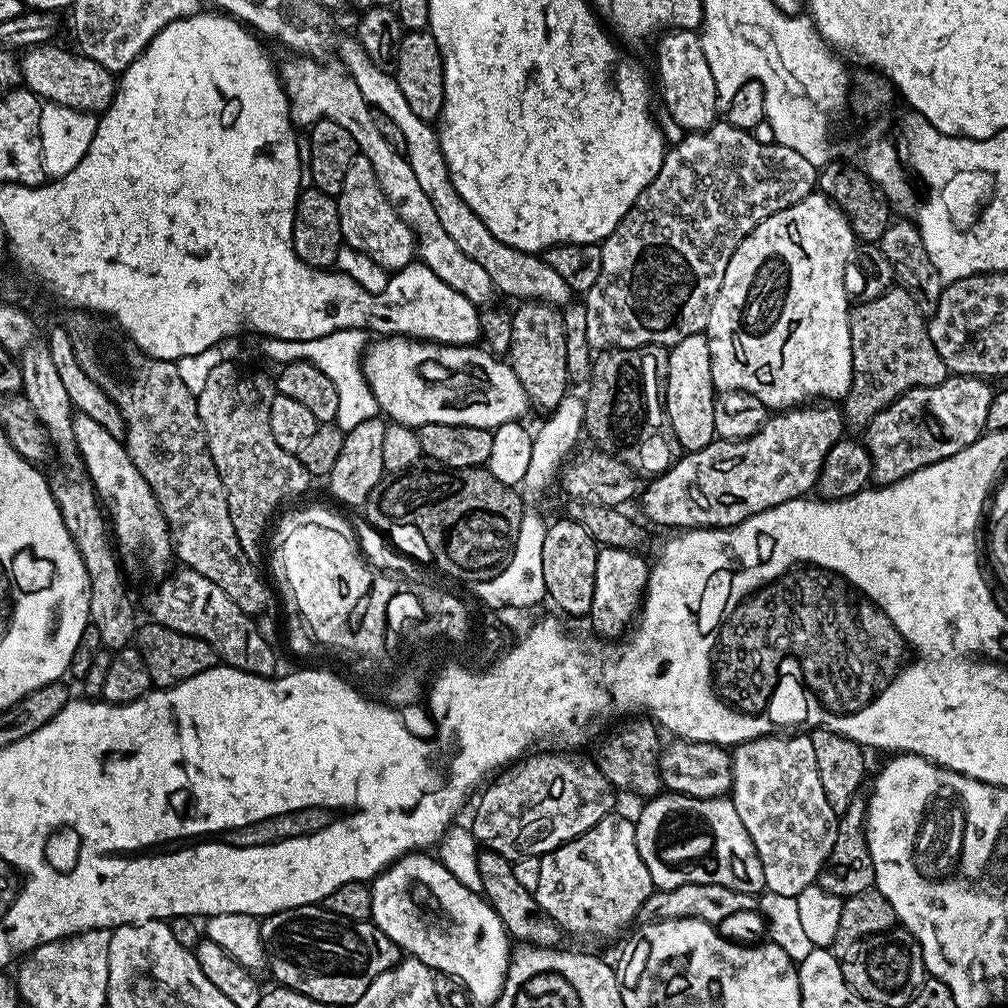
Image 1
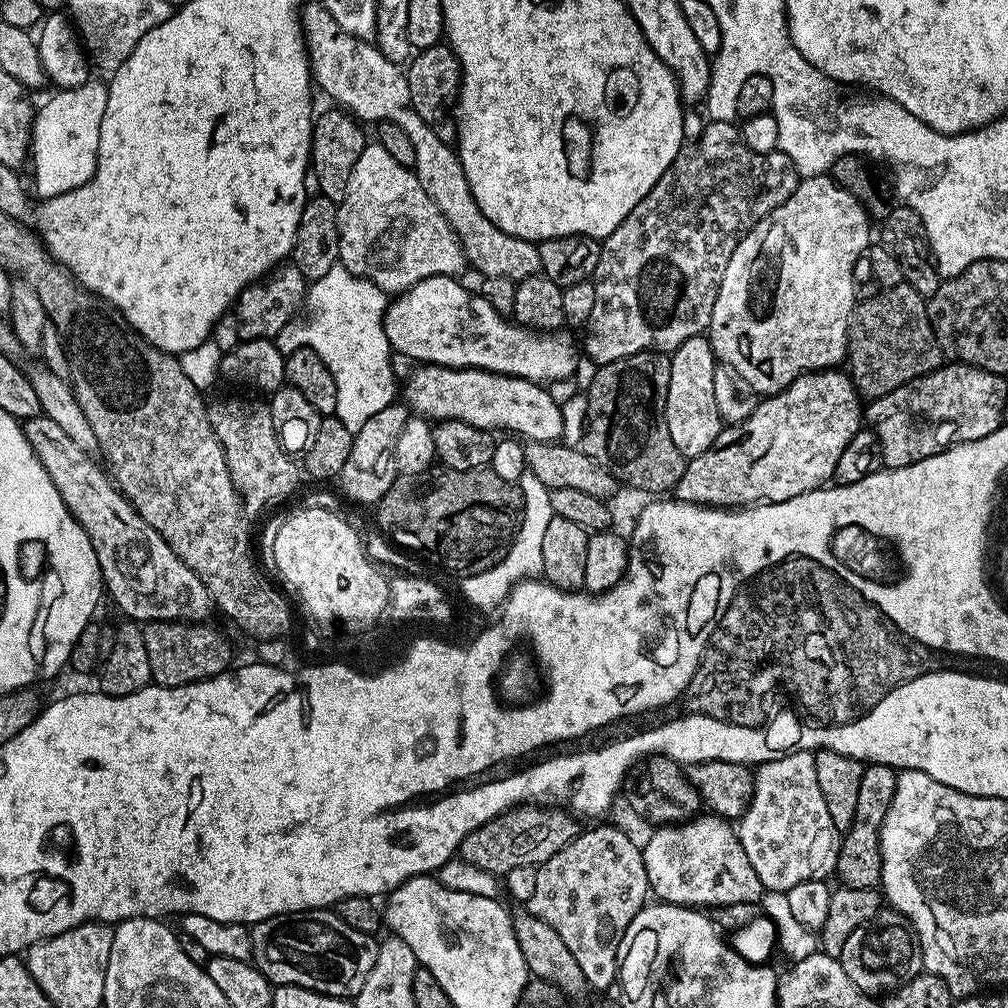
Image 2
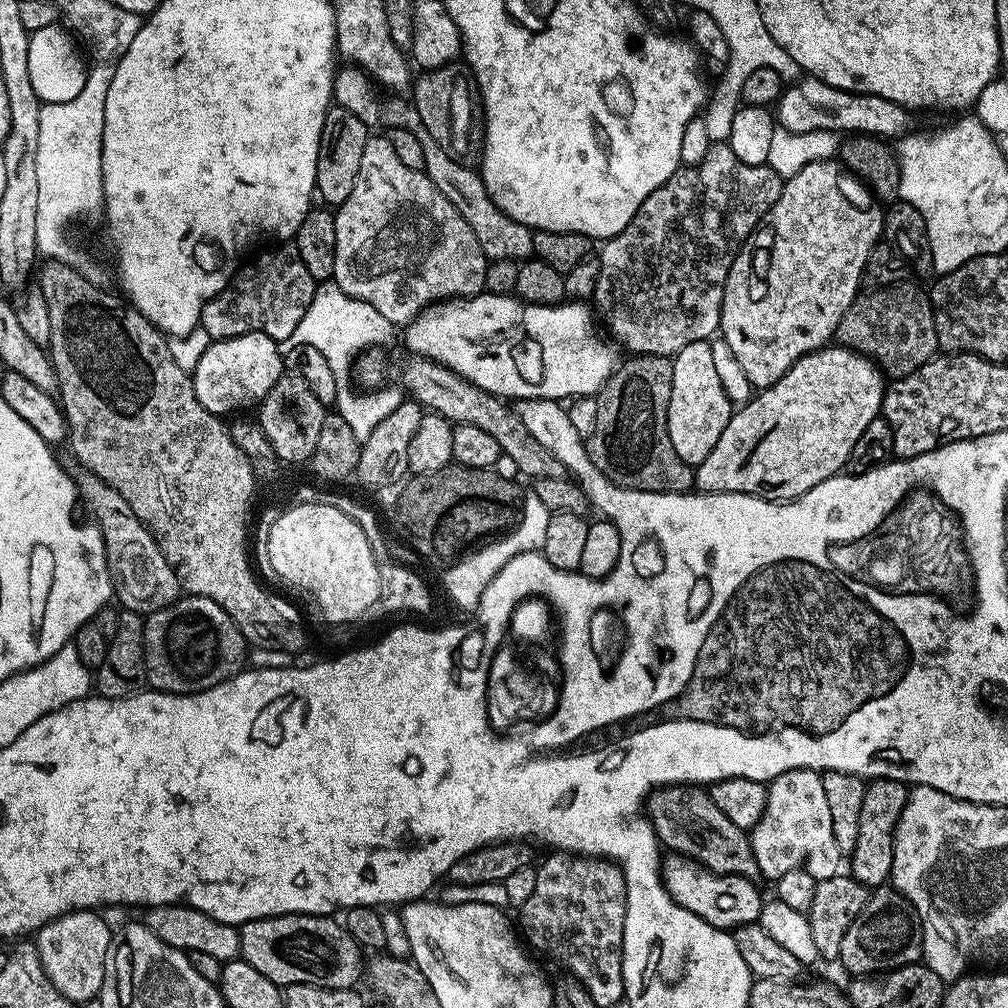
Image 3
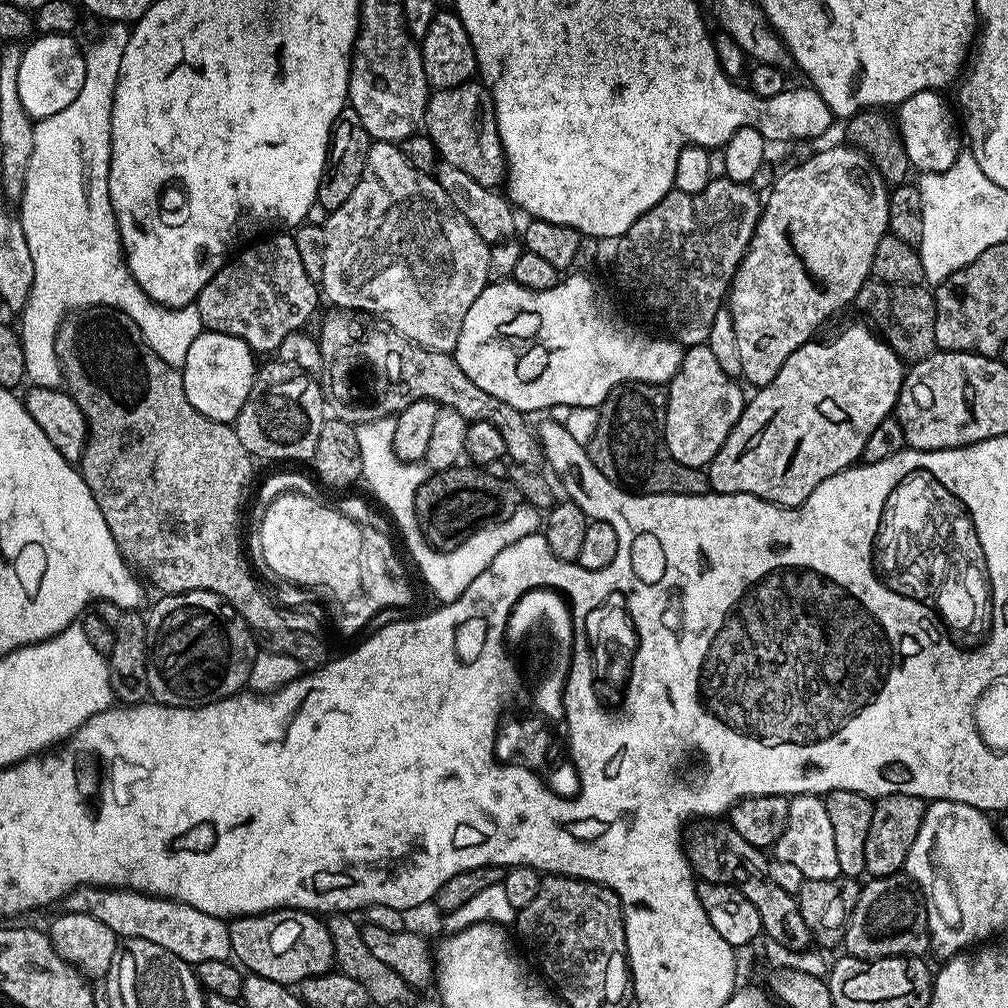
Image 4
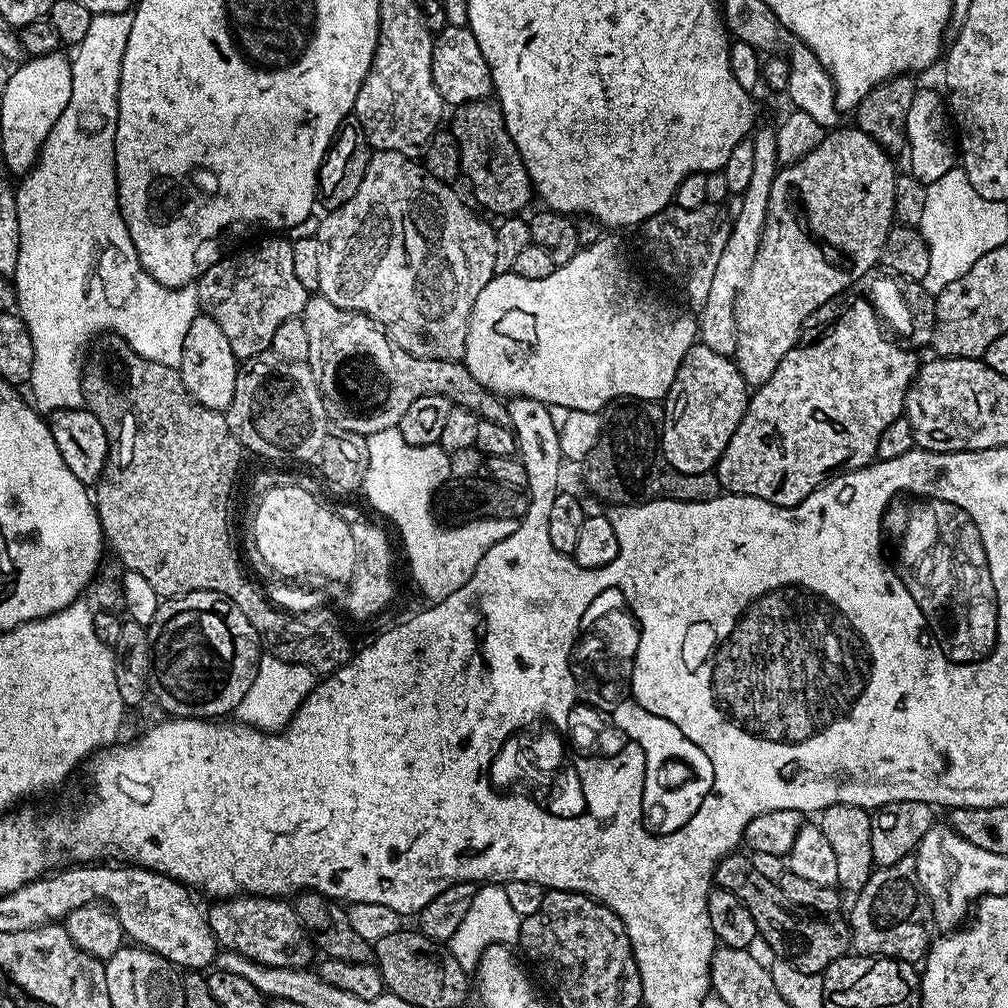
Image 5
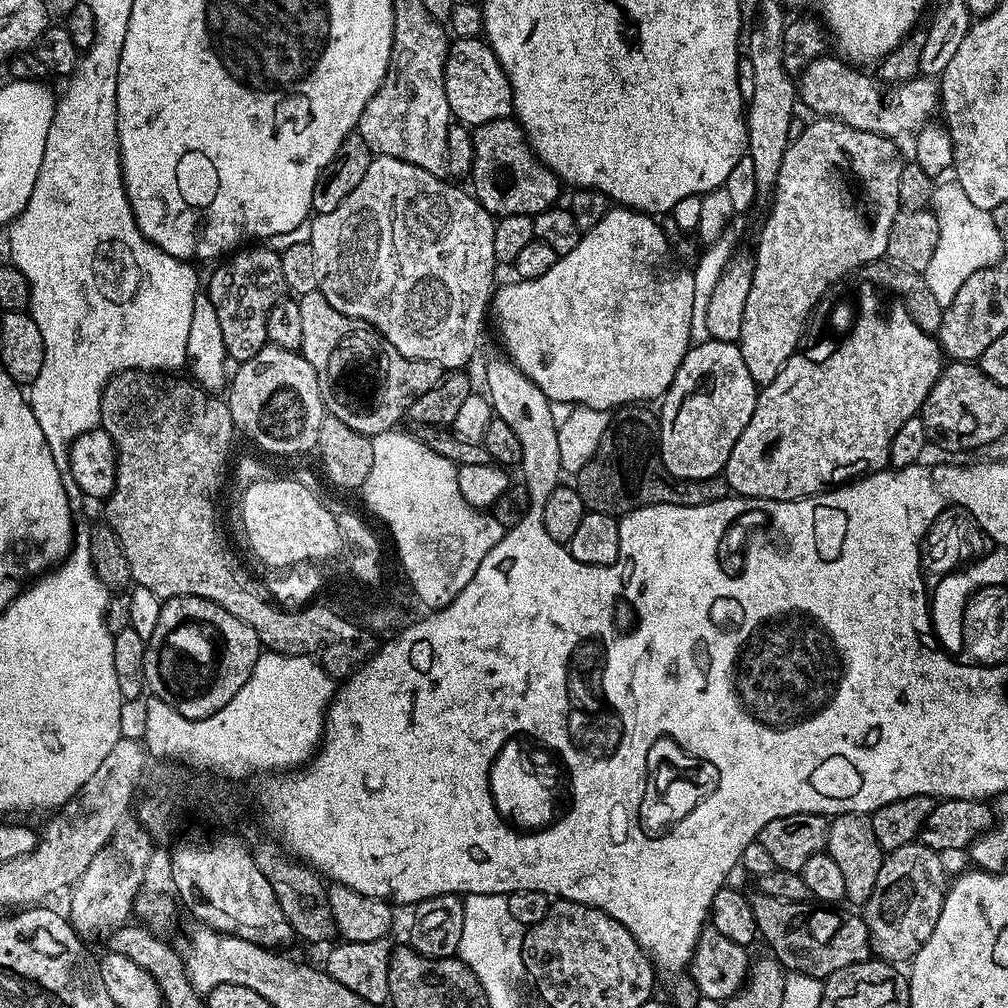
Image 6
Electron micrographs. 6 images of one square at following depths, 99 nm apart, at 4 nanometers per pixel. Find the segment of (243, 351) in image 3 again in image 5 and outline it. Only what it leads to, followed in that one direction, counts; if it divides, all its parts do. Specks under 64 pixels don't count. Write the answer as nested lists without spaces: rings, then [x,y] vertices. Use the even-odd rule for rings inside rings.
[[[198,314],[191,323],[183,342],[182,362],[178,371],[189,394],[200,405],[208,409],[227,411],[237,386],[239,363],[230,348],[226,334],[223,334],[218,324],[209,316]]]

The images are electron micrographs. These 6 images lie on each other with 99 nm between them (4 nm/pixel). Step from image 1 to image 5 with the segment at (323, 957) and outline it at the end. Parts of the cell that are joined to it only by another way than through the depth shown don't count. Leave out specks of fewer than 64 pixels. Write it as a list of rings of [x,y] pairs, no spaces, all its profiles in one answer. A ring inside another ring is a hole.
[[[241,894],[215,901],[206,915],[217,945],[275,968],[308,968],[314,945],[308,939],[295,907],[287,899]]]

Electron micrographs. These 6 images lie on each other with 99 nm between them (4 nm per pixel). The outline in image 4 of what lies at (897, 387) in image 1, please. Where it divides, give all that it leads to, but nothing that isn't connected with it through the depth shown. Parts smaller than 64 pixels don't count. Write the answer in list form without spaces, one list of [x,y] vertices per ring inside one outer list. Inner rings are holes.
[[[869,282],[861,288],[854,301],[870,321],[871,327],[898,353],[901,360],[915,362],[925,360],[937,351],[934,338],[934,318],[936,317],[936,297],[927,287],[894,286]]]

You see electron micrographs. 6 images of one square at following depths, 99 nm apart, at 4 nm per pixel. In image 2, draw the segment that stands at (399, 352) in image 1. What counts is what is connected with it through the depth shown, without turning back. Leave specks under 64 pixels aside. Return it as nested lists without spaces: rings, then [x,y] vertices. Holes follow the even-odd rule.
[[[426,364],[415,370],[417,372],[409,378],[408,385],[405,388],[403,385],[402,396],[413,413],[429,421],[461,420],[489,430],[505,428],[508,431],[505,433],[515,434],[525,441],[556,442],[563,437],[561,401],[556,401],[543,384],[481,368],[443,368]]]

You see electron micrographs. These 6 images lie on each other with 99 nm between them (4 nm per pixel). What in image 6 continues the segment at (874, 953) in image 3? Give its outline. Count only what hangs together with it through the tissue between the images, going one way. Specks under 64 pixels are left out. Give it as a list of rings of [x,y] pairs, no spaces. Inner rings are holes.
[[[919,842],[898,846],[885,855],[882,870],[878,870],[878,882],[874,882],[874,894],[870,894],[870,898],[862,906],[862,915],[872,943],[871,951],[879,959],[885,962],[911,961],[912,957],[918,954],[918,950],[922,950],[926,938],[934,934],[934,926],[938,926],[938,914],[942,914],[946,884],[940,860],[942,860],[941,853]]]

